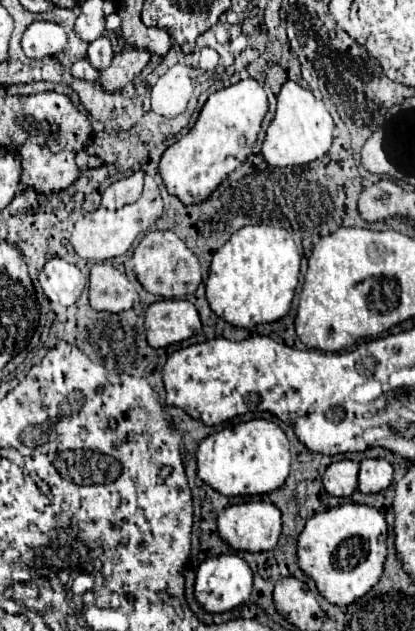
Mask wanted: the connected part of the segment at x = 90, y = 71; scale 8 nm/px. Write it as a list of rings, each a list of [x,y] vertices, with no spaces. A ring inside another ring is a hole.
[[[86,58],[76,60],[76,62],[72,64],[70,72],[72,72],[72,76],[82,78],[82,80],[88,80],[88,82],[96,82],[96,78],[98,78],[98,70],[92,68],[92,64],[90,64]]]

